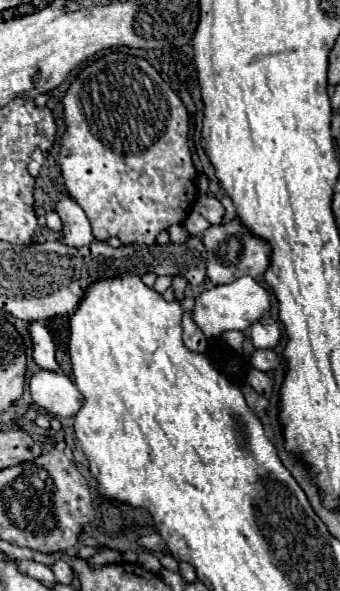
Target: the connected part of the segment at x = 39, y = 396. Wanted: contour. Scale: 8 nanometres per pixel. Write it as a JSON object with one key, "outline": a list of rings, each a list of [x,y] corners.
{"outline":[[[34,372],[30,378],[30,396],[34,404],[60,418],[70,418],[82,408],[82,394],[64,372]]]}

